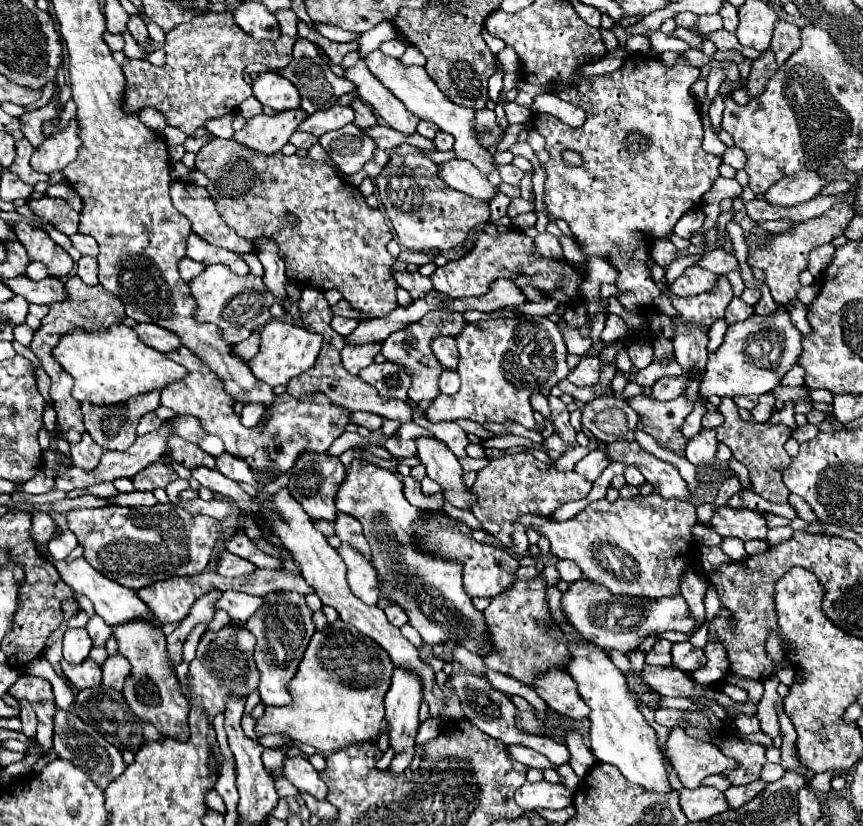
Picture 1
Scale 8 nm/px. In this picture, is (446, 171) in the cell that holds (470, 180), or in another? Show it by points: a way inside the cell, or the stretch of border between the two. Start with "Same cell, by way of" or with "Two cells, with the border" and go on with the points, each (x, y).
Same cell, by way of (467, 177)

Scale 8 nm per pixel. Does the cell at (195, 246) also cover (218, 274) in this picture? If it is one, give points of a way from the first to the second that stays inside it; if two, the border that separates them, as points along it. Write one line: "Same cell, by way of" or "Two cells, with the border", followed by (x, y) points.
Two cells, with the border (205, 267), (214, 264), (225, 264), (226, 266), (229, 266), (230, 270), (233, 270), (236, 274), (246, 275), (249, 273)

